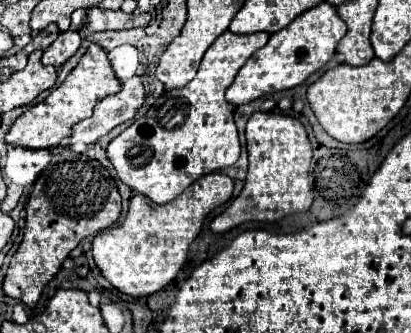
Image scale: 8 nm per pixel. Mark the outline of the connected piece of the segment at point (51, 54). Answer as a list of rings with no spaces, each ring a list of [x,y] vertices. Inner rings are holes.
[[[69,29],[65,33],[61,33],[51,47],[43,53],[43,63],[45,65],[53,65],[53,67],[61,67],[69,57],[73,57],[73,53],[79,49],[81,45],[81,37],[77,31]]]

